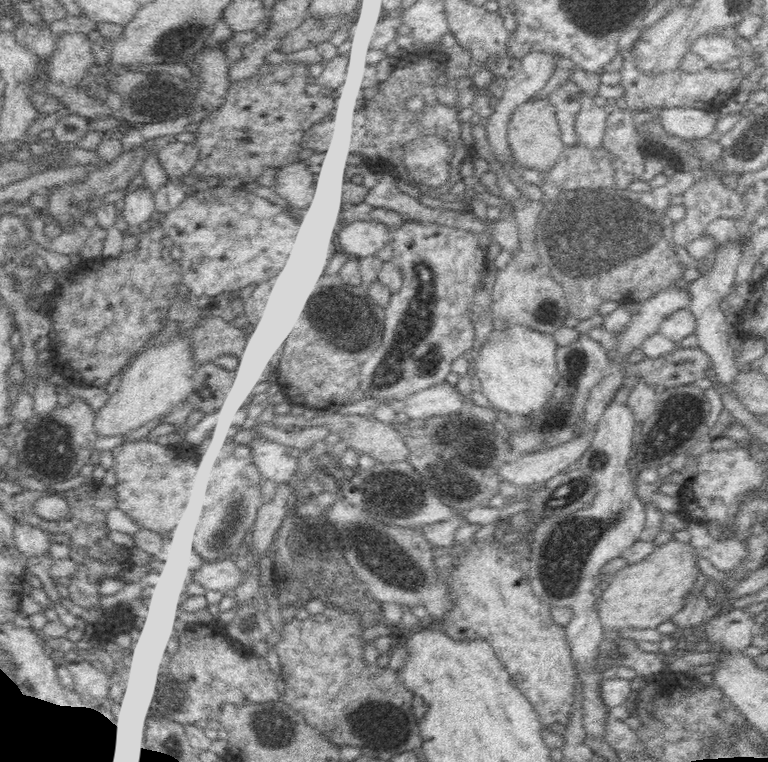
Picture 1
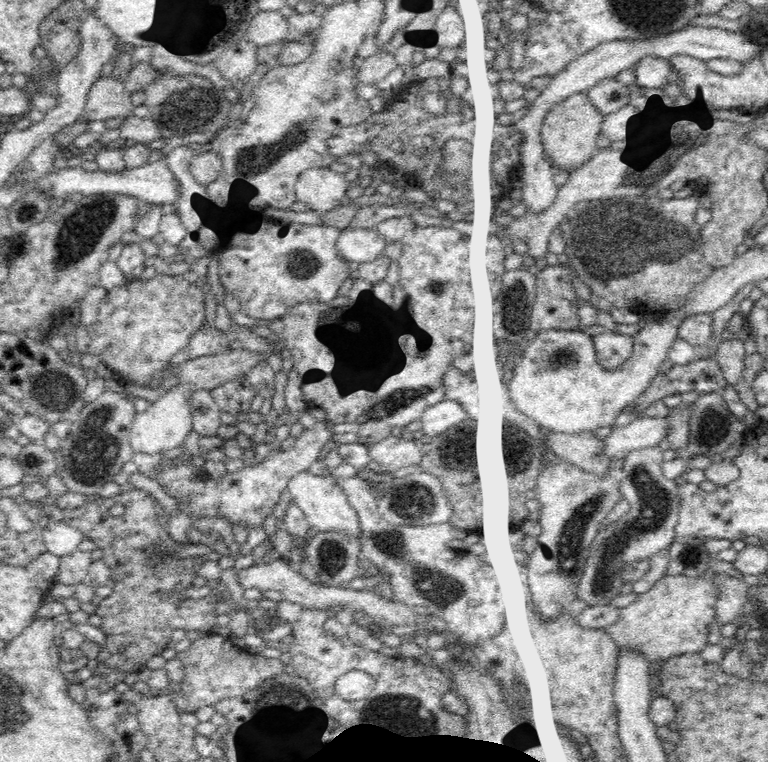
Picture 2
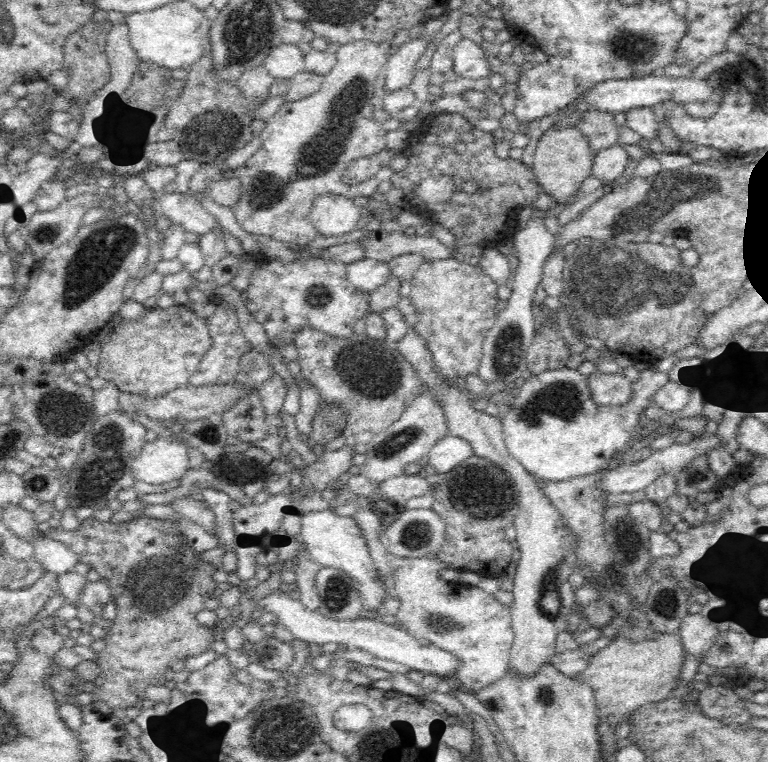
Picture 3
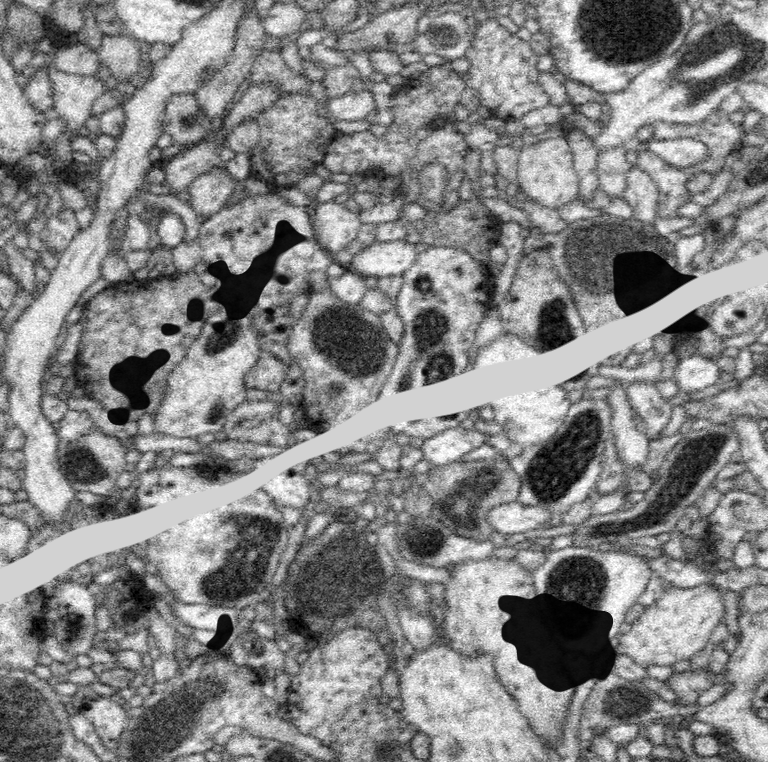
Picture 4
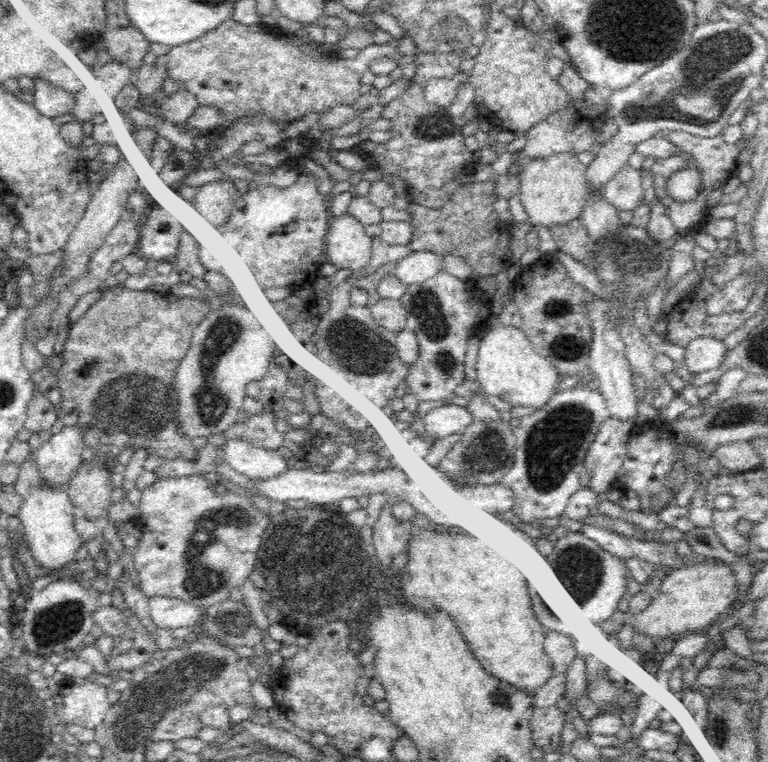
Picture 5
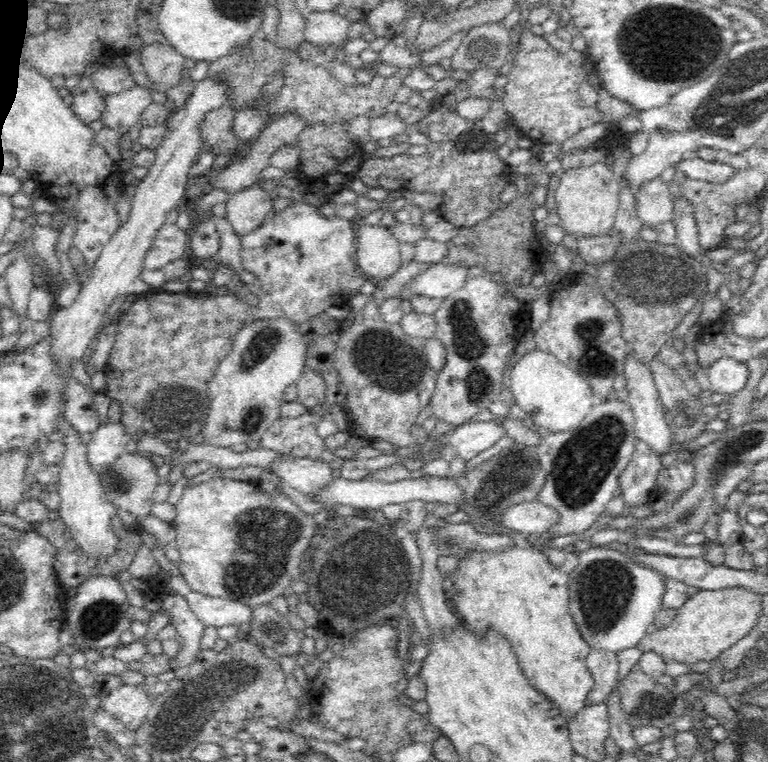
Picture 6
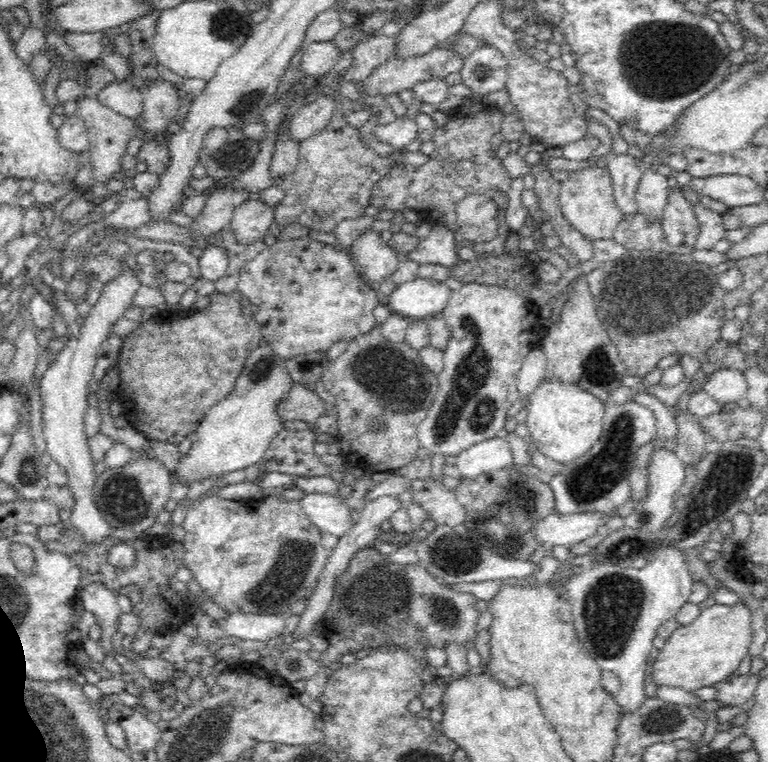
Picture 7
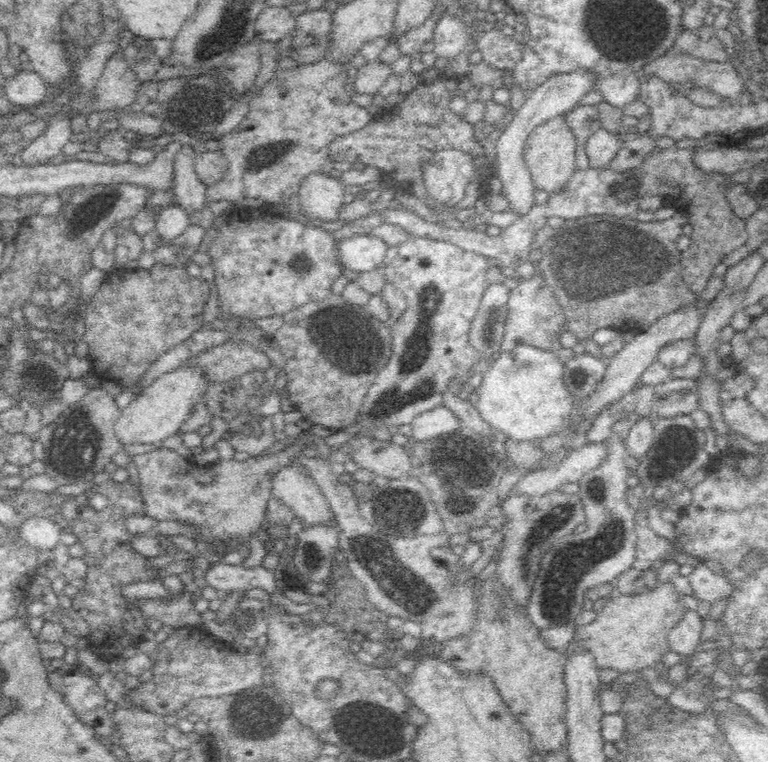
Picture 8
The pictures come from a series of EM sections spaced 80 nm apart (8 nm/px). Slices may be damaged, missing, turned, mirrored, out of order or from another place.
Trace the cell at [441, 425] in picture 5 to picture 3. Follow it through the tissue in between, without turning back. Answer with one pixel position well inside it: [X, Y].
[451, 452]

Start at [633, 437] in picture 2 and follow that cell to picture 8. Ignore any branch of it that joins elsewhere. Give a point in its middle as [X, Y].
[572, 470]

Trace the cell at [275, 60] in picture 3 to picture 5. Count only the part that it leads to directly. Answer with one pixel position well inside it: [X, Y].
[300, 6]

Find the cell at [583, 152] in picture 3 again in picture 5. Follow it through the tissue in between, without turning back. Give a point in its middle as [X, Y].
[554, 188]

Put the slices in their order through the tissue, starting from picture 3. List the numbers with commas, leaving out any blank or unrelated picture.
3, 2, 8, 1, 7, 4, 6, 5

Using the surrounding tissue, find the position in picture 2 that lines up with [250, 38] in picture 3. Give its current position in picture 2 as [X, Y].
[230, 12]

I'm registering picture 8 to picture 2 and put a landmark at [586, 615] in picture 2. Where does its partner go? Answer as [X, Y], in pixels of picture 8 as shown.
[543, 635]

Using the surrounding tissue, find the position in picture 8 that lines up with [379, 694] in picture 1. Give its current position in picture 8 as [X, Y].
[369, 697]

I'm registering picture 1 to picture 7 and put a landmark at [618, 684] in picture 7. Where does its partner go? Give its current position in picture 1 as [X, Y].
[567, 619]

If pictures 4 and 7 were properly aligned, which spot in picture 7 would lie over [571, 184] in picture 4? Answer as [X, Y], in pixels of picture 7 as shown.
[611, 218]

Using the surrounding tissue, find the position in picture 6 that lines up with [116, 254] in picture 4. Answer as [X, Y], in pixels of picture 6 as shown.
[153, 265]

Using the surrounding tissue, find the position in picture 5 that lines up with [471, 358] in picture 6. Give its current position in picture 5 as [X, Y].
[440, 346]

